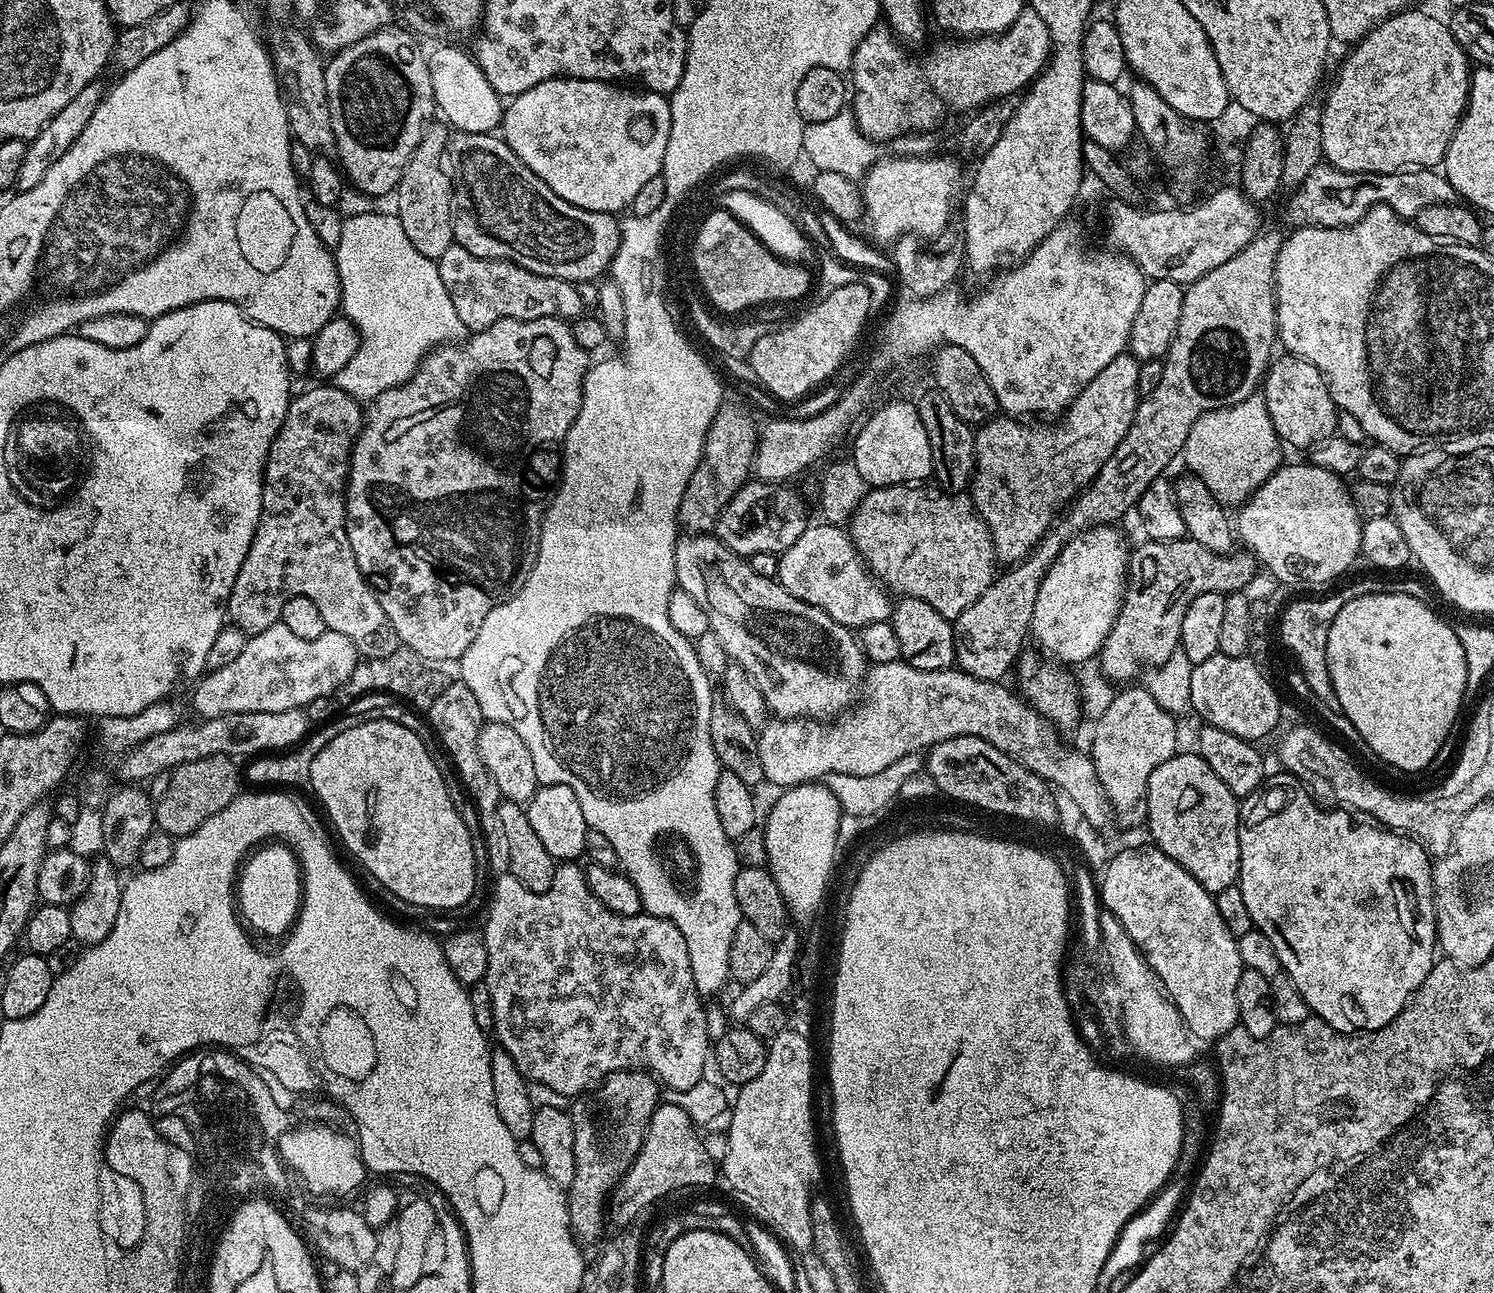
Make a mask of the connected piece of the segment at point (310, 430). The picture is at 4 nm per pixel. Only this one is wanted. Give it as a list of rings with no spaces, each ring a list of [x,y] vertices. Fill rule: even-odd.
[[[324,382],[321,384],[324,384],[321,388],[308,388],[301,396],[293,395],[289,399],[286,418],[282,422],[282,426],[270,446],[270,454],[266,458],[264,489],[262,490],[262,510],[258,518],[256,533],[250,542],[250,550],[242,562],[242,570],[238,570],[238,578],[234,582],[232,593],[228,595],[226,616],[230,621],[231,627],[242,630],[245,637],[249,637],[254,634],[262,634],[262,630],[274,626],[280,619],[282,606],[286,606],[286,602],[290,602],[290,598],[298,598],[299,596],[310,598],[310,602],[314,602],[314,606],[318,606],[318,614],[322,614],[322,622],[327,631],[346,634],[346,638],[350,638],[350,642],[354,642],[357,653],[363,659],[386,658],[386,654],[394,654],[394,650],[398,646],[398,641],[394,634],[394,626],[390,626],[390,618],[386,618],[386,614],[382,610],[375,592],[364,581],[364,575],[358,570],[358,562],[354,562],[354,550],[350,546],[350,538],[346,534],[346,522],[348,518],[344,514],[346,469],[348,467],[348,460],[352,456],[352,447],[355,446],[356,439],[360,437],[360,429],[364,427],[364,412],[362,411],[361,401],[355,400],[350,394],[346,394],[341,388],[335,387],[331,383]]]

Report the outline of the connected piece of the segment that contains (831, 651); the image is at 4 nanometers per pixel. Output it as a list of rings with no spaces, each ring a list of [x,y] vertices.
[[[692,534],[676,542],[674,570],[677,585],[704,608],[709,629],[718,634],[718,642],[722,642],[729,661],[750,674],[773,717],[828,722],[849,711],[861,695],[866,675],[864,651],[860,649],[853,629],[836,624],[834,618],[818,606],[794,598],[779,580],[755,572],[748,564],[751,563],[737,552],[731,552],[715,534]]]

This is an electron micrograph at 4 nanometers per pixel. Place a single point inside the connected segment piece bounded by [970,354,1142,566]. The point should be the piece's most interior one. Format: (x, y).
(1026, 475)

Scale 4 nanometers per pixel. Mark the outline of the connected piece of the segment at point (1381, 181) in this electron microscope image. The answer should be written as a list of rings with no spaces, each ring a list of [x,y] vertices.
[[[1331,166],[1315,168],[1291,193],[1288,216],[1293,225],[1306,228],[1348,228],[1357,224],[1370,209],[1388,206],[1403,220],[1415,221],[1426,206],[1454,204],[1458,197],[1443,171],[1417,168],[1407,172],[1343,172]]]

